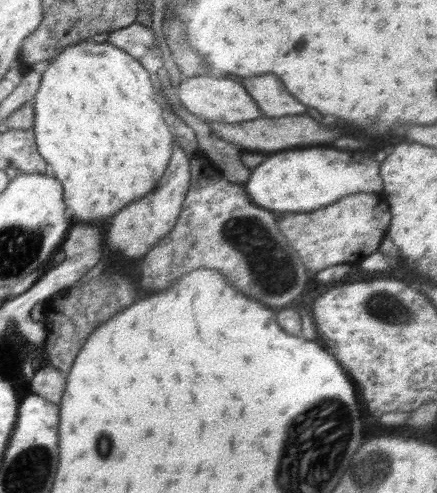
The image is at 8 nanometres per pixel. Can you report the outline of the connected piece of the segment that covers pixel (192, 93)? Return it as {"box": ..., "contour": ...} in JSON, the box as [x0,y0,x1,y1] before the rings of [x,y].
{"box":[178,74,262,122],"contour":[[[216,74],[194,76],[182,81],[179,85],[178,97],[183,106],[192,114],[210,122],[244,122],[255,120],[262,116],[261,109],[256,105],[252,96],[245,90],[239,81],[227,79]]]}

